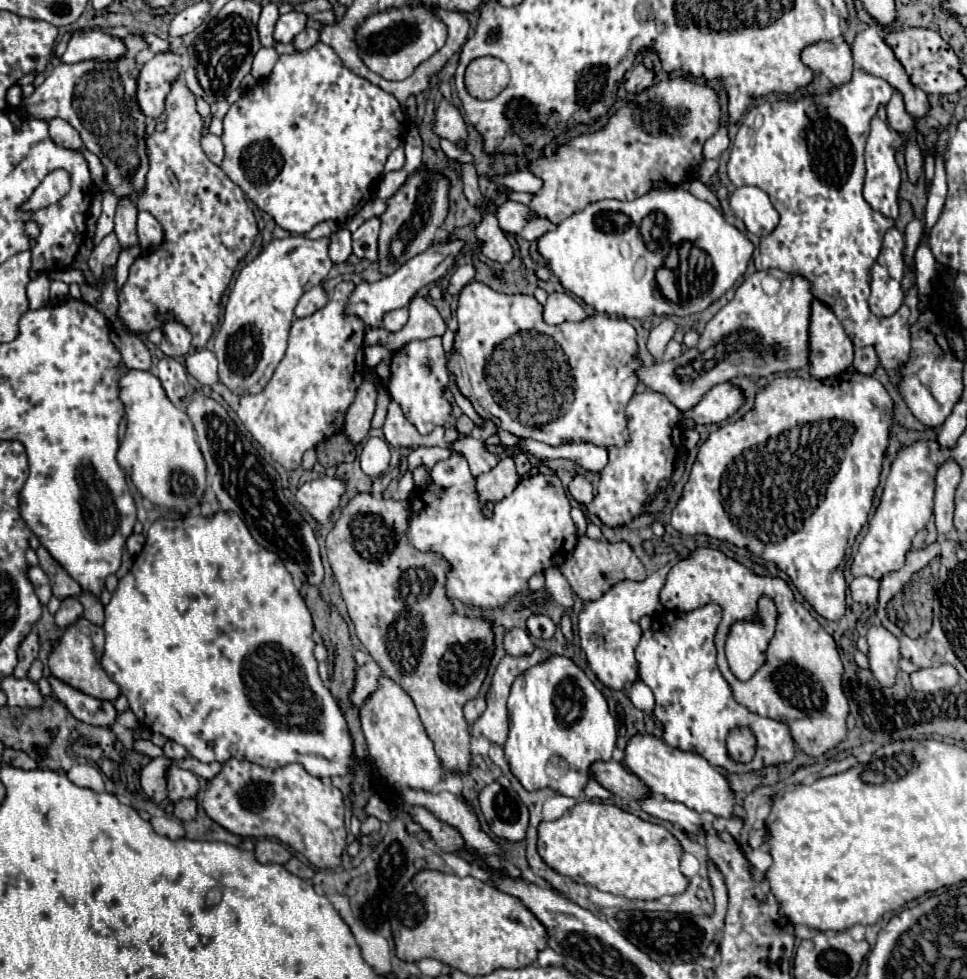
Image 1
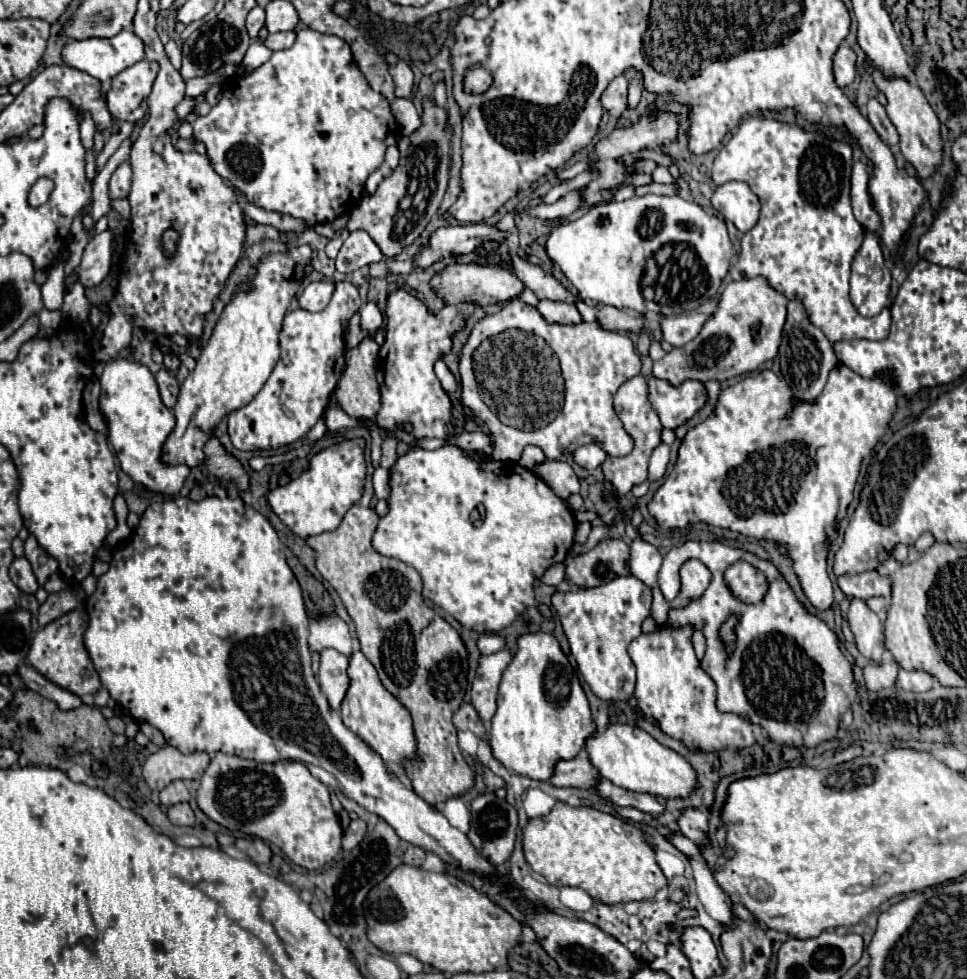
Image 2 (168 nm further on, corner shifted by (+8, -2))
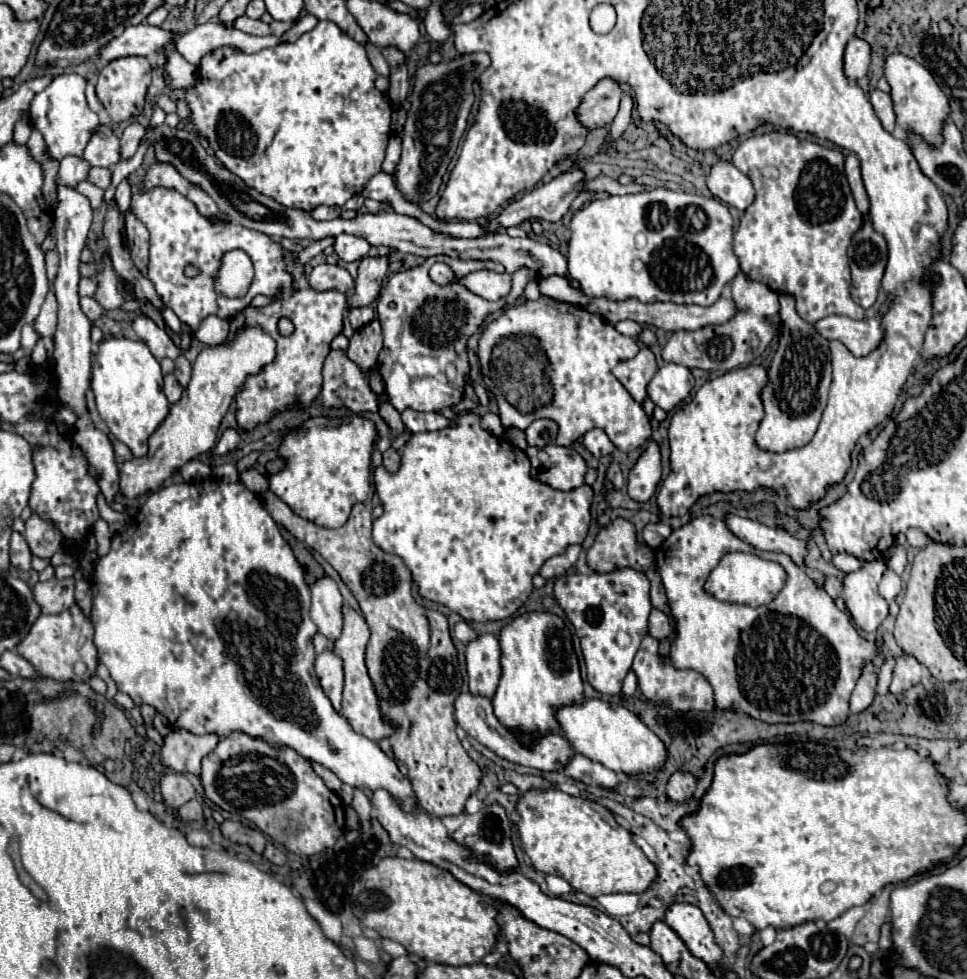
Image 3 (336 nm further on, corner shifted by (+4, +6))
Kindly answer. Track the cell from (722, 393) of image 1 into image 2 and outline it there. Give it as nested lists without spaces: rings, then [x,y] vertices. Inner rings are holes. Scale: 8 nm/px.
[[[652,377],[648,381],[648,399],[654,407],[654,411],[660,417],[660,423],[666,429],[676,429],[678,425],[684,425],[688,419],[694,417],[694,413],[706,403],[706,389],[700,381],[682,381],[680,385],[668,385],[668,381],[664,379],[656,379]]]

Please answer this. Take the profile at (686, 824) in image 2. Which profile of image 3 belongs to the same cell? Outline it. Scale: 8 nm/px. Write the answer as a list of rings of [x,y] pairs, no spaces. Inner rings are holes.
[[[676,773],[668,781],[668,797],[676,803],[684,803],[694,797],[696,779],[690,773]]]

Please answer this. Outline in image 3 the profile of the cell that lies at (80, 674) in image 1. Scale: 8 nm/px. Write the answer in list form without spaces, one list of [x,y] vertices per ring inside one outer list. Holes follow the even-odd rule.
[[[72,605],[72,609],[66,609],[58,615],[40,615],[32,625],[28,637],[24,637],[24,641],[16,647],[16,651],[36,667],[40,677],[56,681],[76,679],[74,665],[82,661],[88,667],[84,673],[84,681],[88,681],[98,667],[98,653],[92,643],[92,637],[94,637],[94,627],[90,619],[82,613],[78,605]]]

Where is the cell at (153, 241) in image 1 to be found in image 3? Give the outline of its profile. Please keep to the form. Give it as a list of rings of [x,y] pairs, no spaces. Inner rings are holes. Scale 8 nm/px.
[[[92,167],[90,169],[90,181],[102,189],[108,189],[112,183],[112,171],[108,167]]]

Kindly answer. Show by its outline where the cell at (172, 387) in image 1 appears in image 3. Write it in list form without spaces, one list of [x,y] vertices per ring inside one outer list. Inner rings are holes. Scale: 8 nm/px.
[[[174,373],[164,375],[164,393],[166,393],[166,397],[168,397],[170,403],[176,403],[176,401],[180,399],[180,395],[182,395],[182,387],[180,387],[180,383],[176,381]]]

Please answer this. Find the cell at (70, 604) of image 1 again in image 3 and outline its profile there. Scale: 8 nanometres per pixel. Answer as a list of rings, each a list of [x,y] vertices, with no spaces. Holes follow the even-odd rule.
[[[56,577],[46,583],[36,583],[34,599],[42,613],[60,613],[74,605],[74,577],[58,581]]]

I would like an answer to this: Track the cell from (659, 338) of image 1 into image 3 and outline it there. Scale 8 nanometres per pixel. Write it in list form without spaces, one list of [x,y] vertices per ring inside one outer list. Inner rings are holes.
[[[632,321],[616,323],[616,329],[620,329],[620,333],[624,333],[628,337],[640,337],[640,333],[642,333],[642,327],[638,323],[632,323]]]

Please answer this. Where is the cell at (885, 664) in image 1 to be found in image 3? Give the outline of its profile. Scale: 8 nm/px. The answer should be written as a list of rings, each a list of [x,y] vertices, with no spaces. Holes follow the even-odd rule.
[[[882,559],[864,563],[860,571],[844,577],[844,601],[852,621],[866,633],[876,633],[888,615],[888,603],[878,595],[878,583],[886,563]]]

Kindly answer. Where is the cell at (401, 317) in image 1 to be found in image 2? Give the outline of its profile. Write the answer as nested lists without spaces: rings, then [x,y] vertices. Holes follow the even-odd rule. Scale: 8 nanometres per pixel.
[[[366,303],[360,307],[360,329],[374,331],[382,327],[382,323],[384,323],[384,315],[374,303]]]

